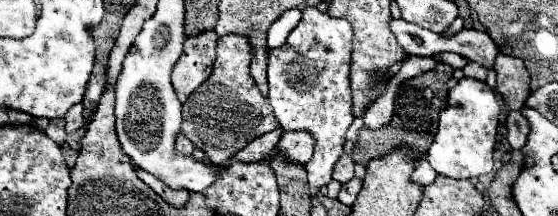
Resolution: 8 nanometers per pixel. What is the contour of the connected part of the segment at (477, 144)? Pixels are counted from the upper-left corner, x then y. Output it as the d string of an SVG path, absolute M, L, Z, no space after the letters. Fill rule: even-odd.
M462 78L448 95L448 107L440 113L438 133L428 151L428 163L432 169L450 179L472 179L492 171L492 151L496 143L500 105L494 91L473 78Z

